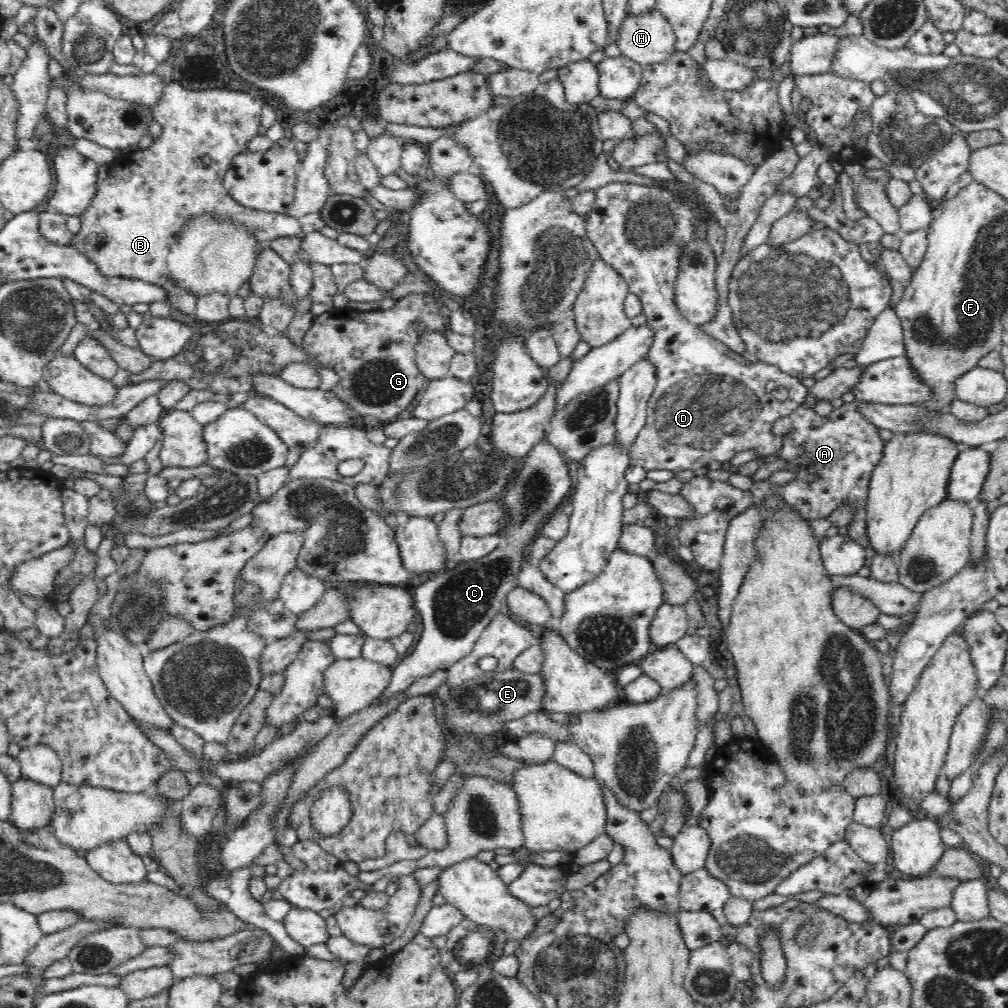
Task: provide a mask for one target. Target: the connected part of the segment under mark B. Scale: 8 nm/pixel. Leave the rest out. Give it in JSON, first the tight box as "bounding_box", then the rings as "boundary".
{"bounding_box":[70,82,306,315],"boundary":[[[180,82],[164,85],[162,96],[151,106],[155,121],[162,125],[163,132],[147,148],[125,151],[108,164],[108,176],[97,182],[97,192],[80,216],[81,229],[73,235],[70,245],[86,255],[100,273],[106,277],[126,277],[155,284],[167,292],[167,303],[182,315],[195,314],[198,298],[186,292],[169,278],[167,272],[167,254],[177,241],[179,230],[194,215],[212,213],[218,217],[228,217],[242,223],[258,241],[270,241],[274,238],[297,236],[301,241],[306,234],[297,218],[285,214],[250,210],[236,202],[224,188],[224,176],[231,160],[243,152],[248,152],[247,142],[258,134],[261,128],[260,114],[262,98],[242,90],[212,88],[192,90]]]}

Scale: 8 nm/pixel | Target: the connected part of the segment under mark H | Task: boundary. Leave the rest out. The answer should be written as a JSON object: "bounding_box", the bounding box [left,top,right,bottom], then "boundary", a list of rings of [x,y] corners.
{"bounding_box":[615,9,676,64],"boundary":[[[657,9],[627,16],[615,41],[621,54],[641,64],[662,64],[676,52],[676,33]]]}

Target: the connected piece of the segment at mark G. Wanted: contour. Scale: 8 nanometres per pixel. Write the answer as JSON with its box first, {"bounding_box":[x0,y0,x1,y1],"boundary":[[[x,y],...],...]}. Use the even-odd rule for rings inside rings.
{"bounding_box":[302,293,446,424],"boundary":[[[410,293],[386,310],[331,308],[314,318],[304,336],[302,349],[341,379],[330,392],[352,407],[356,414],[374,424],[391,422],[412,404],[420,390],[424,390],[426,378],[415,362],[416,346],[422,336],[446,332],[441,306],[433,294]]]}

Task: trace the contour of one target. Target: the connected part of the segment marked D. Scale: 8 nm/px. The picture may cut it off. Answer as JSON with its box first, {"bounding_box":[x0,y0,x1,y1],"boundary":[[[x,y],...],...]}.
{"bounding_box":[572,182,810,472],"boundary":[[[612,182],[594,189],[594,192],[595,201],[587,214],[586,230],[601,258],[592,264],[586,284],[576,296],[572,308],[581,341],[592,348],[599,348],[613,342],[618,335],[633,326],[624,312],[624,300],[628,292],[640,297],[644,315],[648,319],[646,325],[656,333],[646,358],[656,367],[657,386],[647,405],[646,424],[638,432],[629,451],[631,465],[641,466],[647,472],[693,472],[702,467],[708,468],[713,462],[727,465],[735,454],[748,450],[755,451],[760,457],[778,454],[782,442],[773,436],[773,424],[802,406],[810,389],[802,385],[800,378],[782,372],[778,366],[764,362],[752,364],[722,342],[706,335],[704,330],[692,325],[682,315],[674,301],[674,286],[680,272],[678,260],[682,250],[694,240],[698,224],[709,220],[703,208],[668,189],[668,184],[664,183],[650,187],[630,182]]]}

